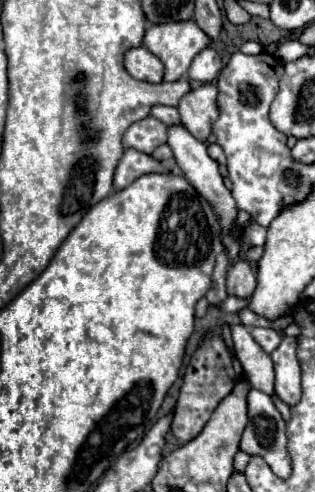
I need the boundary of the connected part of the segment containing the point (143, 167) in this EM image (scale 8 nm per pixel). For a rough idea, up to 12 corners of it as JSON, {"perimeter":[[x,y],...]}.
{"perimeter":[[126,148],[114,174],[114,190],[148,172],[166,172],[162,162]]}

